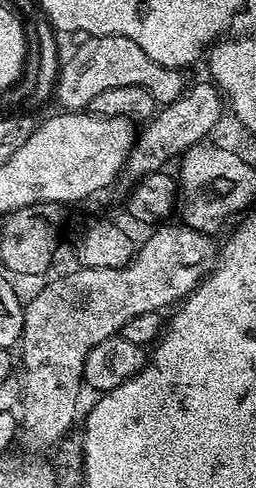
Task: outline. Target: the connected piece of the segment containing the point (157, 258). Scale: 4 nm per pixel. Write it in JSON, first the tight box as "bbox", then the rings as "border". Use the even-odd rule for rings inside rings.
{"bbox":[20,221,216,448],"border":[[[181,221],[175,223],[167,222],[165,225],[158,225],[153,228],[154,231],[140,246],[133,252],[130,260],[126,263],[125,267],[120,268],[88,268],[79,266],[78,271],[70,271],[63,279],[54,279],[51,283],[46,283],[34,296],[31,297],[30,303],[25,304],[22,312],[22,338],[20,340],[20,348],[22,347],[22,359],[20,355],[20,371],[22,375],[22,411],[20,410],[20,439],[27,443],[30,447],[48,447],[53,448],[62,440],[66,439],[71,434],[70,426],[74,423],[74,418],[78,415],[78,398],[81,397],[82,391],[84,392],[84,363],[88,353],[95,349],[100,341],[107,341],[109,338],[117,336],[124,325],[128,325],[128,321],[132,321],[132,317],[140,317],[140,313],[152,313],[153,311],[161,312],[162,307],[169,308],[171,305],[177,304],[179,301],[191,295],[195,287],[210,274],[211,269],[214,268],[216,262],[216,243],[214,247],[214,239],[206,235],[202,231],[197,231],[191,227],[187,227]]]}

